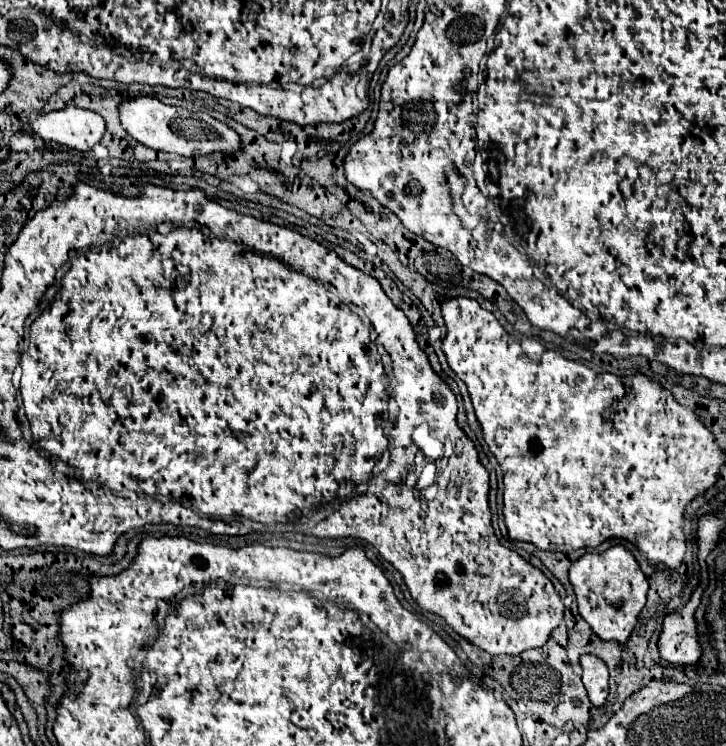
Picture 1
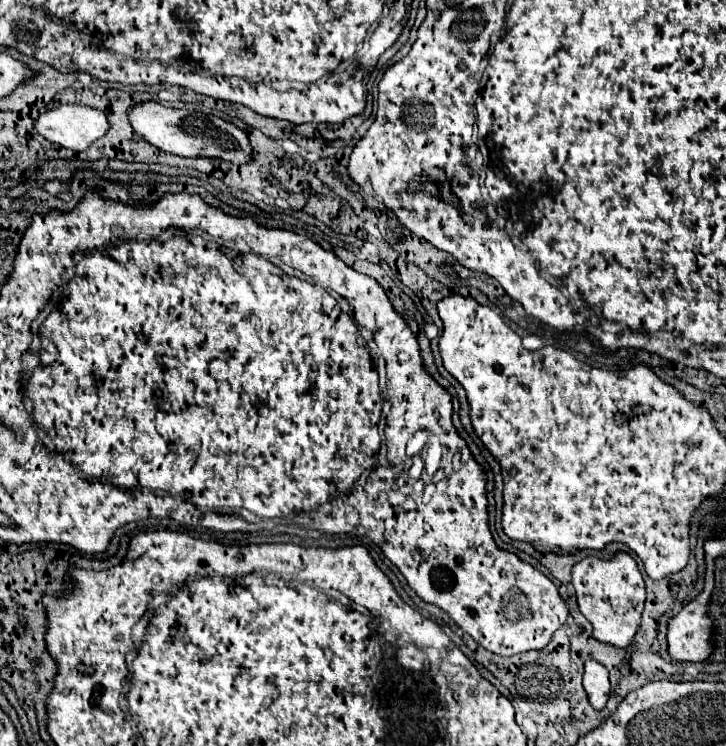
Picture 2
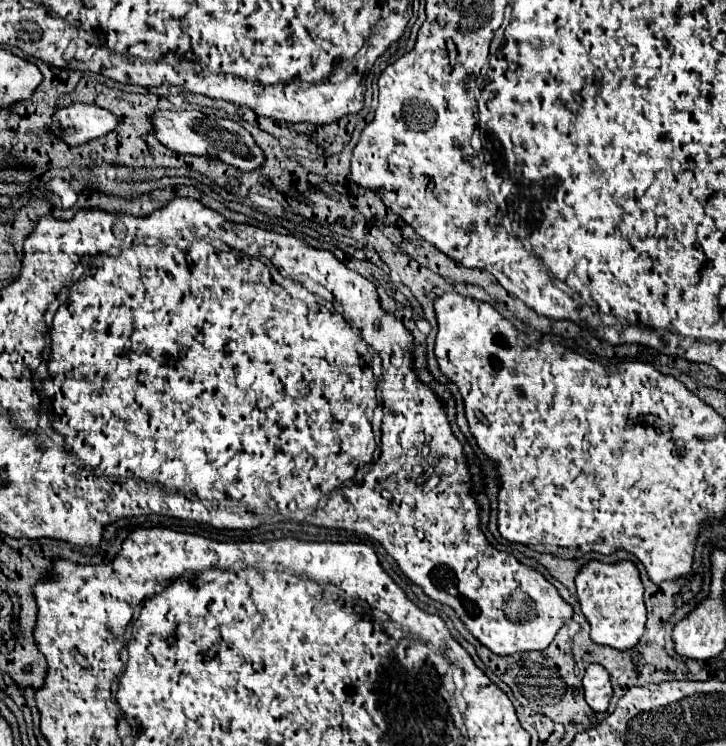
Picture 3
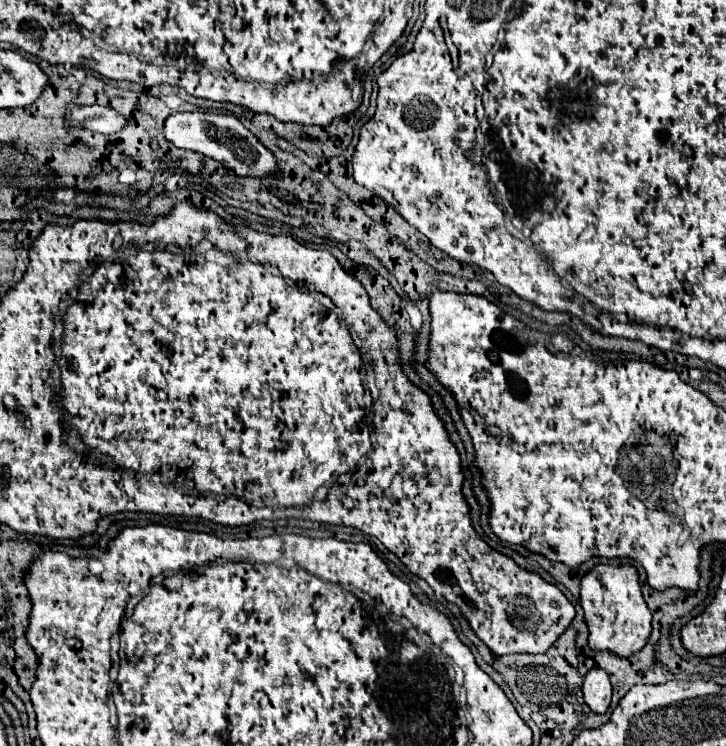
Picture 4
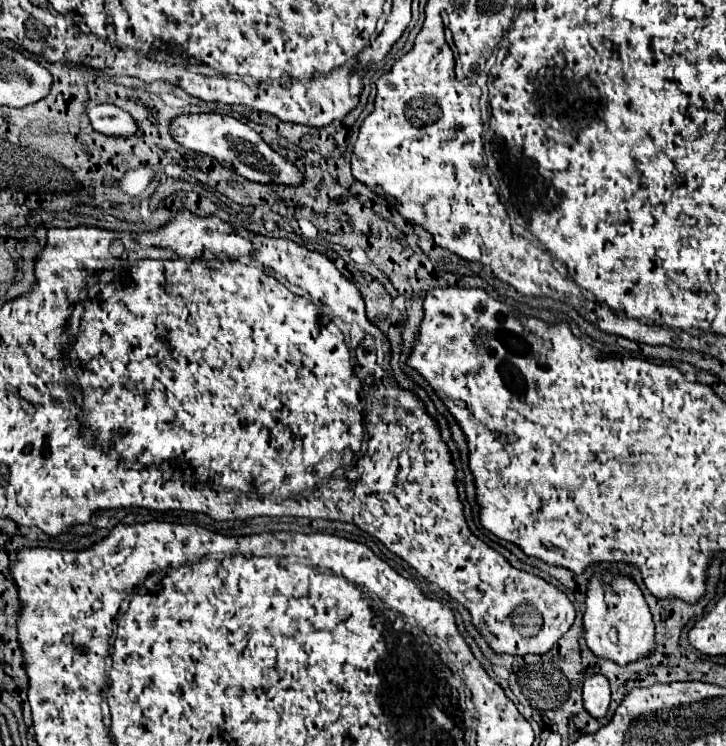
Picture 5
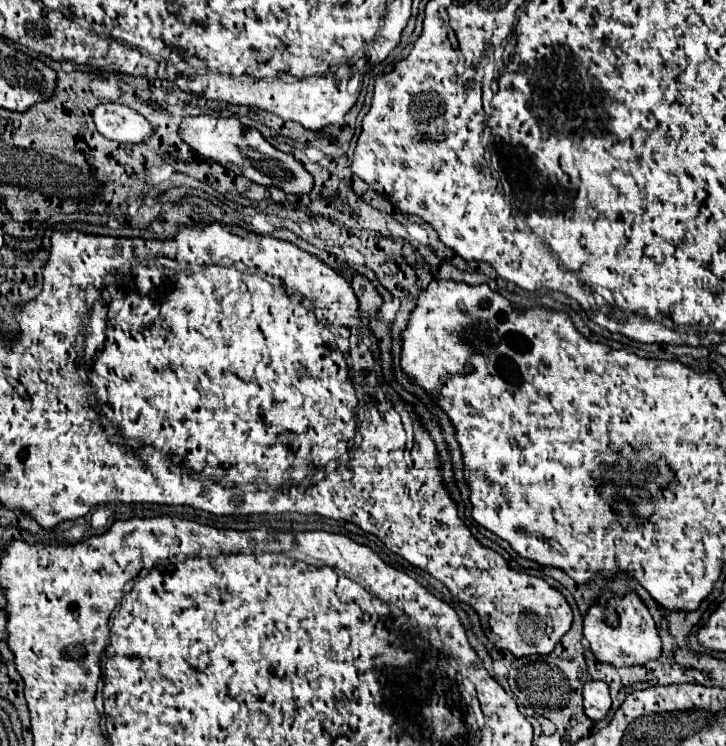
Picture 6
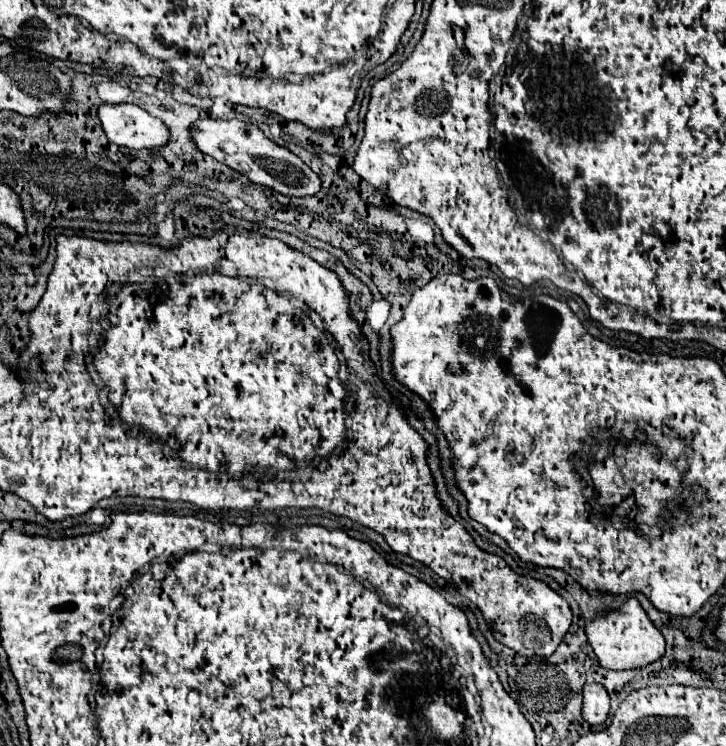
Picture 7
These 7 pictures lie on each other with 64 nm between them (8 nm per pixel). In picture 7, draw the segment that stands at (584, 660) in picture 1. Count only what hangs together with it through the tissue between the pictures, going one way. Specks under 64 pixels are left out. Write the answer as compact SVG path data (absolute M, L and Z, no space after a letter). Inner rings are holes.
M586 684L584 686L584 706L582 716L590 724L602 724L610 710L610 696L602 684Z

